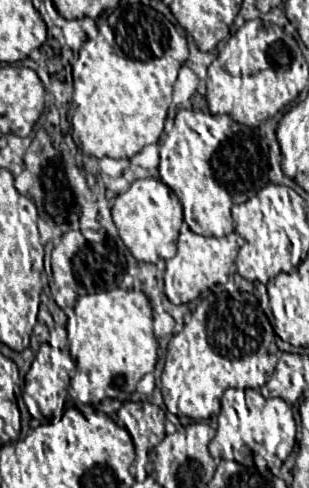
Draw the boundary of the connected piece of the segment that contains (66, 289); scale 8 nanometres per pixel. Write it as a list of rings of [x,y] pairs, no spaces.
[[[70,230],[62,236],[60,244],[51,254],[53,279],[49,285],[52,297],[60,308],[74,306],[78,298],[80,284],[72,270],[72,258],[82,246],[86,246],[86,240],[80,230]]]

